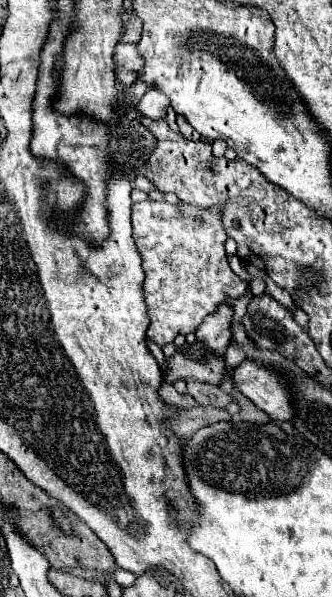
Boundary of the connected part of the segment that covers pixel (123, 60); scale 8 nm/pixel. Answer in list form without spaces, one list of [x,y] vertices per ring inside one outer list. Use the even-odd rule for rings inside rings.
[[[119,43],[113,53],[115,73],[119,83],[131,87],[139,79],[139,71],[143,69],[143,59],[135,43]]]

